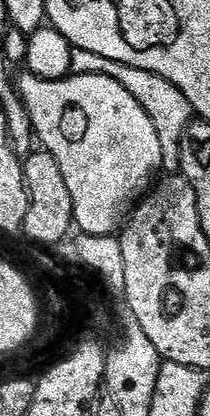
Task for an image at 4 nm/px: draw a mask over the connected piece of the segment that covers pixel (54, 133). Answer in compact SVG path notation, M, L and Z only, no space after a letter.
M22 73L22 76L17 76L16 86L18 88L18 96L22 99L22 104L28 109L28 117L32 117L34 134L40 137L44 151L55 159L56 165L60 169L60 176L64 177L64 185L68 187L68 194L72 199L74 227L81 234L91 237L113 236L125 224L128 216L138 206L143 196L151 190L152 182L150 183L150 178L153 177L154 170L159 170L162 167L162 145L164 139L163 136L158 136L160 131L159 128L152 125L152 117L148 117L148 113L144 109L140 109L139 96L128 93L128 89L124 89L124 85L120 85L120 81L112 81L112 77L104 77L103 75L80 75L74 73L65 79L48 81L29 73Z

